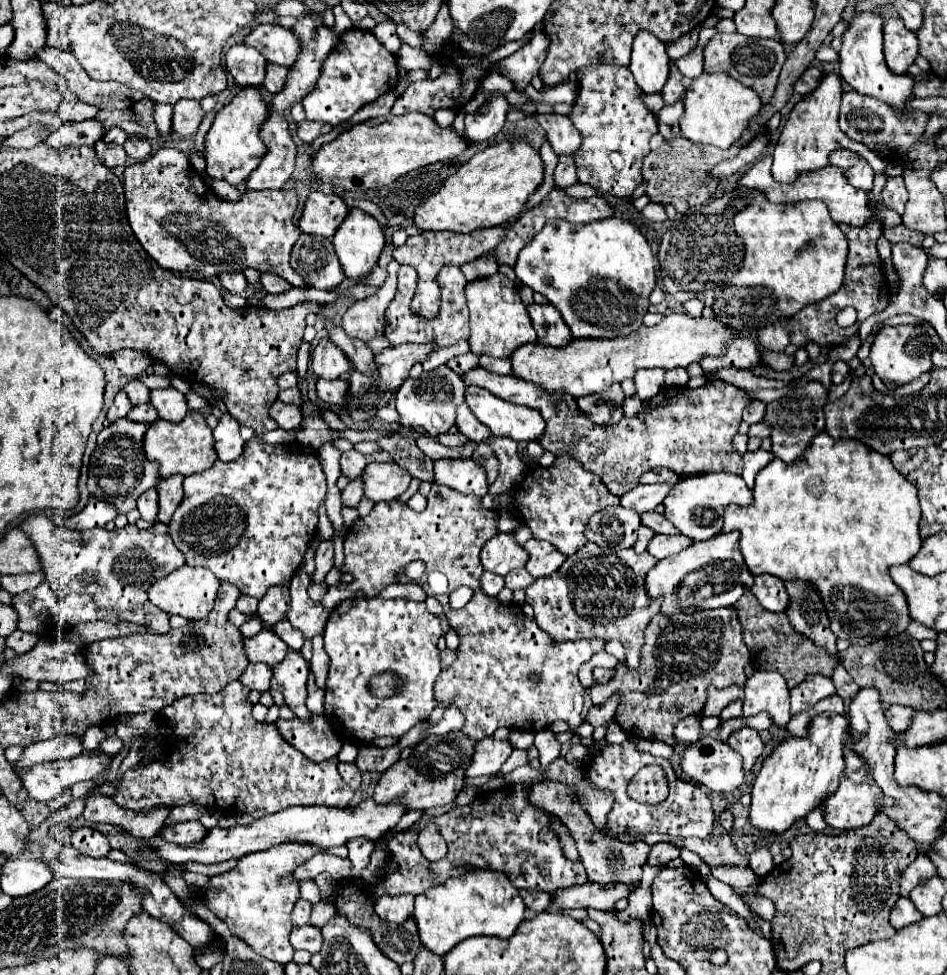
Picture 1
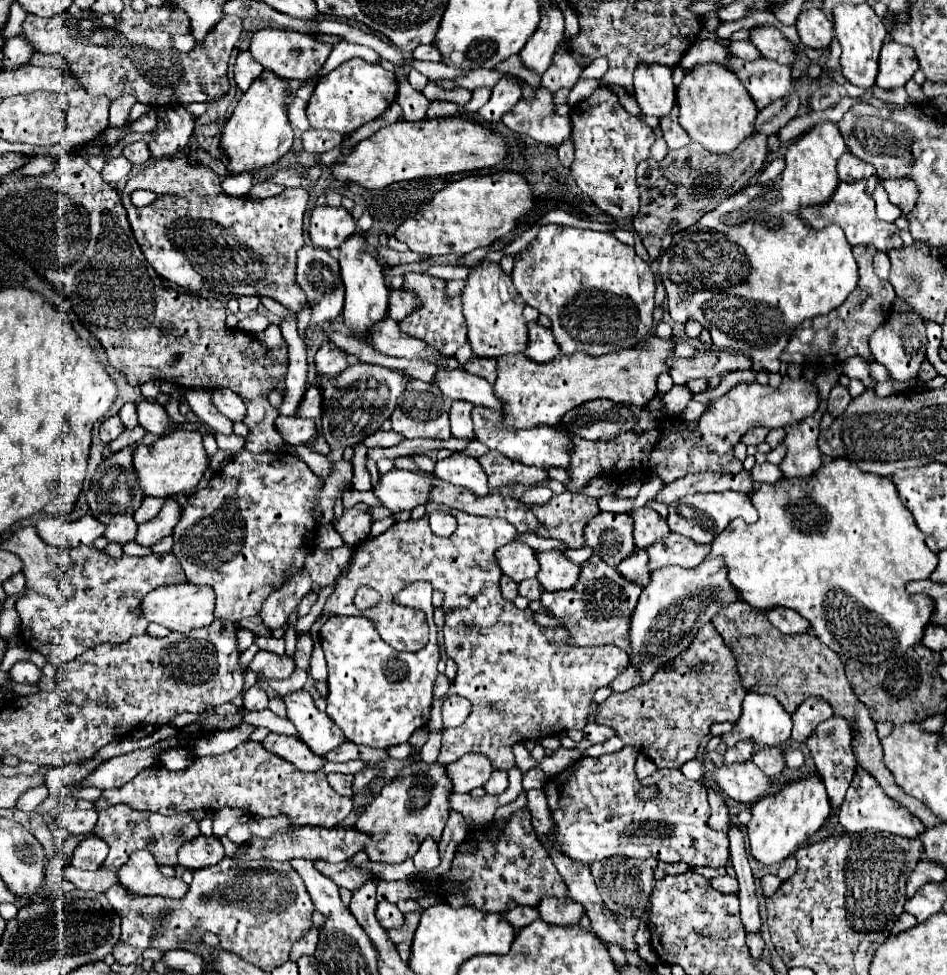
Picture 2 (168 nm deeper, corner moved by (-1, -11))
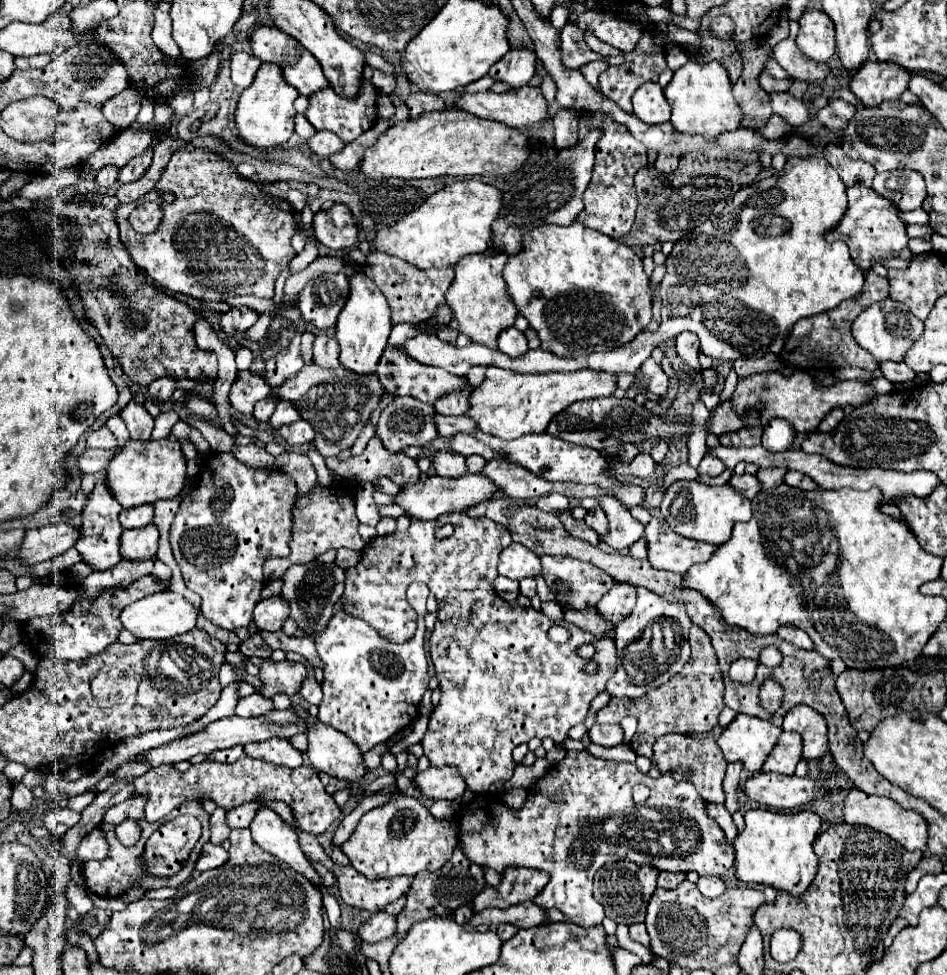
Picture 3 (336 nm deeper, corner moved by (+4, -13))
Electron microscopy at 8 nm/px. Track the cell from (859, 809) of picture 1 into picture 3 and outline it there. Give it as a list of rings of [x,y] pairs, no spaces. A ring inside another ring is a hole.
[[[853,788],[845,802],[843,802],[843,820],[851,826],[869,826],[877,832],[883,832],[887,836],[891,836],[893,840],[897,840],[901,846],[905,846],[907,850],[927,850],[927,824],[923,820],[921,814],[911,812],[901,808],[895,800],[891,798],[881,798],[881,796],[871,796],[861,792],[859,788]]]

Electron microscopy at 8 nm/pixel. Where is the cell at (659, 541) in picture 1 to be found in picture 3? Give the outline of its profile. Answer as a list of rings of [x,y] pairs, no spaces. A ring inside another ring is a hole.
[[[651,518],[645,526],[645,540],[651,566],[677,574],[685,574],[695,562],[709,560],[717,548],[715,544],[697,544],[695,540],[677,536],[663,518]]]

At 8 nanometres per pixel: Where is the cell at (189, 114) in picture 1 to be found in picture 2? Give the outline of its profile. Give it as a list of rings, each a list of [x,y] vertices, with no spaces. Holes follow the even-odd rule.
[[[184,106],[156,108],[158,126],[152,132],[152,142],[148,142],[152,158],[170,158],[184,150],[194,132],[194,116],[186,112]]]

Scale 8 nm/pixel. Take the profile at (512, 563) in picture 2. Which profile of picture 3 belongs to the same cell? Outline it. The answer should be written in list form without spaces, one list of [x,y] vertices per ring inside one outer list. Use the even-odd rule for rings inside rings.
[[[511,542],[503,552],[501,552],[501,562],[499,562],[499,574],[513,578],[513,580],[523,580],[523,578],[535,578],[541,572],[541,562],[539,556],[529,552],[529,548]]]

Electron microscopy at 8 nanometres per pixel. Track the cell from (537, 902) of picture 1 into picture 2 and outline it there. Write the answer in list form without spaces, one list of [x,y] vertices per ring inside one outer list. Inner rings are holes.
[[[518,906],[514,910],[508,910],[506,914],[502,912],[502,916],[506,918],[506,922],[510,922],[510,926],[516,926],[516,930],[520,930],[538,918],[538,910],[534,906]]]

